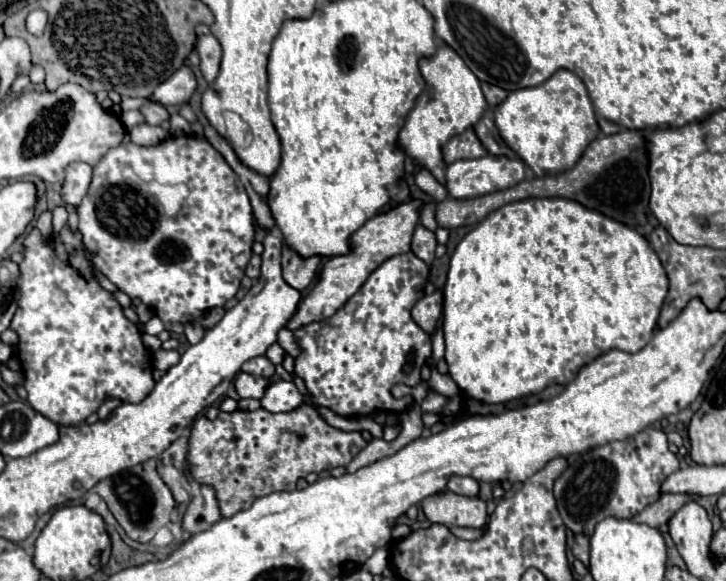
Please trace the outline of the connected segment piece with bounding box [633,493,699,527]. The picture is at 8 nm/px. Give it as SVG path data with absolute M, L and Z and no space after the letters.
M663 493L653 505L645 507L641 513L633 517L637 523L645 523L649 527L661 527L669 523L669 519L689 501L699 499L699 495L683 495L683 493Z

